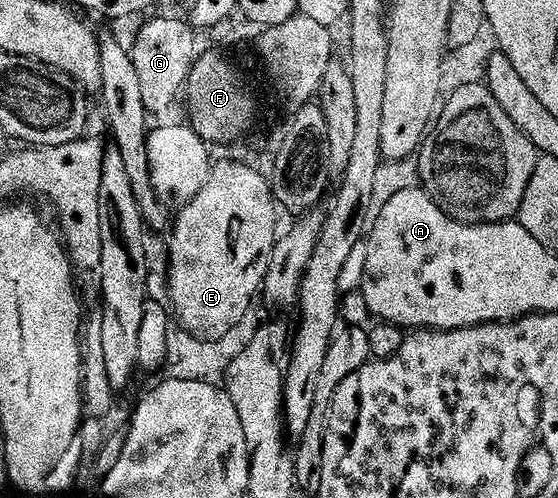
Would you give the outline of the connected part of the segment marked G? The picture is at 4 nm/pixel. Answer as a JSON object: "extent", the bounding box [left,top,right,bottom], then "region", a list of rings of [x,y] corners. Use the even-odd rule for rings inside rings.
{"extent":[129,19,197,113],"region":[[[151,19],[135,35],[135,44],[130,44],[129,54],[133,61],[133,69],[137,69],[137,78],[141,84],[141,97],[145,101],[148,112],[155,113],[158,107],[167,107],[175,98],[184,94],[191,66],[197,58],[195,51],[197,31],[191,24],[182,19]]]}

